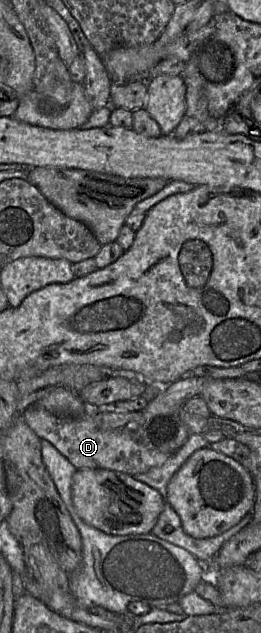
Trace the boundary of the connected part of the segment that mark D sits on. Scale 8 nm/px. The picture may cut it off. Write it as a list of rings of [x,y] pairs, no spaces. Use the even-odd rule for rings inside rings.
[[[31,404],[20,417],[41,439],[49,441],[62,453],[77,469],[109,469],[123,472],[129,475],[145,473],[151,468],[162,465],[171,454],[148,448],[139,443],[134,433],[117,433],[100,429],[94,422],[94,414],[97,410],[91,410],[83,417],[71,418],[56,416],[46,410],[41,404]]]

